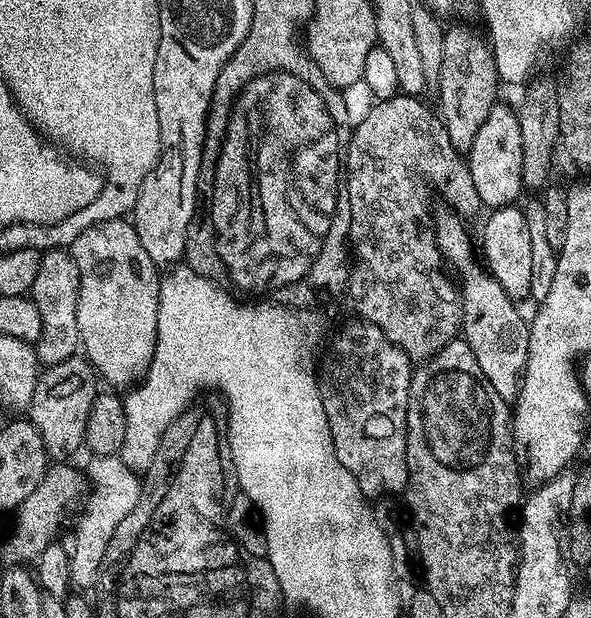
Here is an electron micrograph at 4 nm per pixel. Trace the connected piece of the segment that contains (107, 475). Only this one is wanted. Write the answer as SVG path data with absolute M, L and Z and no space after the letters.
M104 453L89 458L90 477L95 481L94 497L86 514L78 521L74 529L74 549L69 550L70 555L70 583L75 590L93 590L98 580L98 569L102 565L104 555L108 551L108 543L120 527L124 515L136 507L138 497L142 493L142 481L137 472L131 472L128 465L123 463L118 455Z

